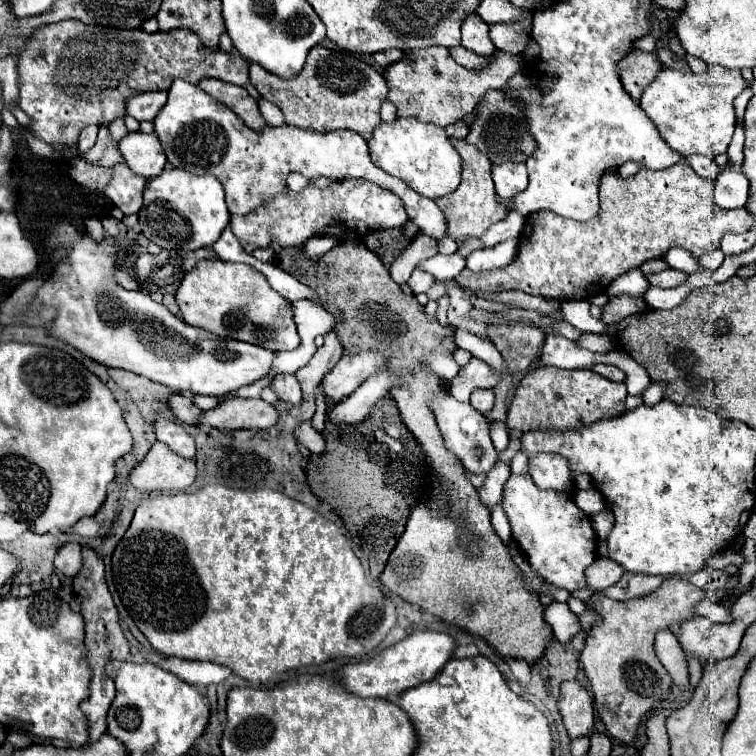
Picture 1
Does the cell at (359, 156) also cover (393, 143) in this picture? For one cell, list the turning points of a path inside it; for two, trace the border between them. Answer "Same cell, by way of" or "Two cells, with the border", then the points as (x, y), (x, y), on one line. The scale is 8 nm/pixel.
Two cells, with the border (368, 142), (371, 161), (377, 167), (383, 169), (385, 173), (401, 179), (419, 195), (435, 201)

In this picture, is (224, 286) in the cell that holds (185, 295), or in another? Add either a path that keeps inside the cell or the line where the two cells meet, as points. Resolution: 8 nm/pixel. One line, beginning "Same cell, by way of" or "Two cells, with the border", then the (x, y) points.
Same cell, by way of (195, 297)

